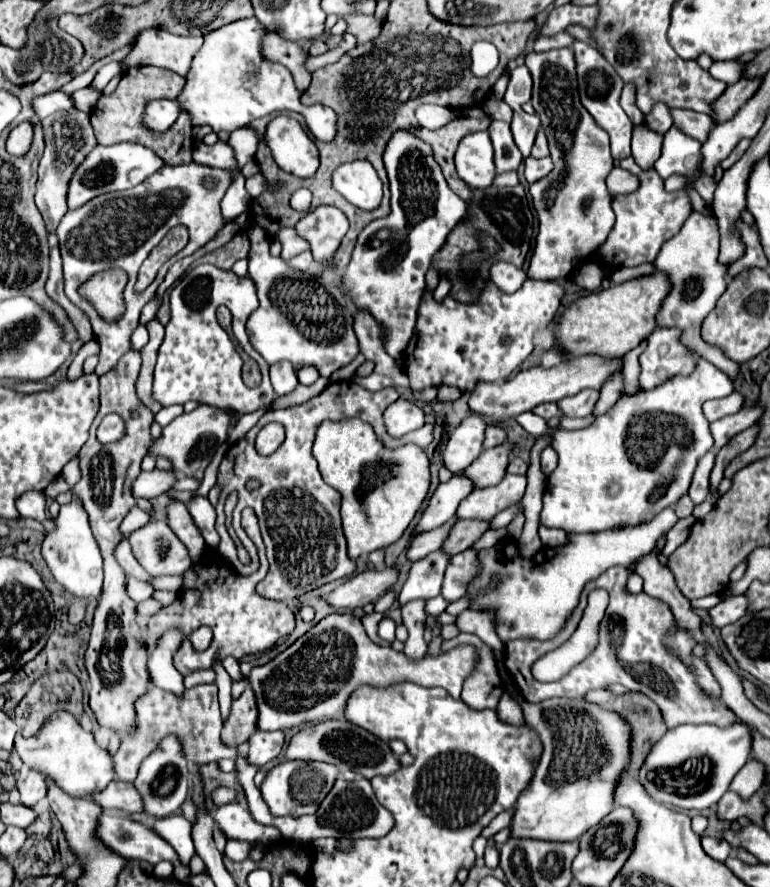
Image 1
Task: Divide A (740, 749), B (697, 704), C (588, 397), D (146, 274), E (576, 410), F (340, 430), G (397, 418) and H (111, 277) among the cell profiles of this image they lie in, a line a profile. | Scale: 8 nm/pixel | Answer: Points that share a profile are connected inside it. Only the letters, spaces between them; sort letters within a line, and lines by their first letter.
A
B
C E
D
F
G
H

